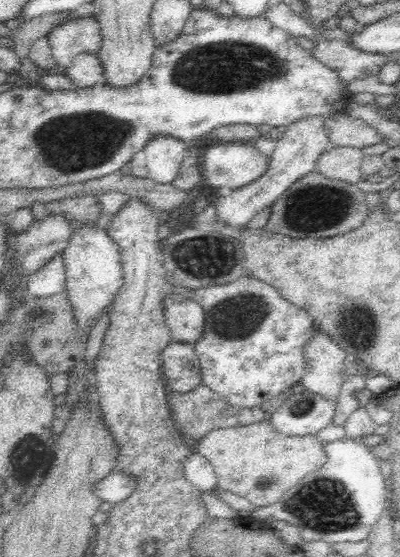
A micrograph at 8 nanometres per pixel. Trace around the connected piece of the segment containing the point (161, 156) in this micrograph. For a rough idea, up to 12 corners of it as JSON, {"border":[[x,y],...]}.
{"border":[[155,135],[142,149],[148,178],[170,184],[188,145]]}

